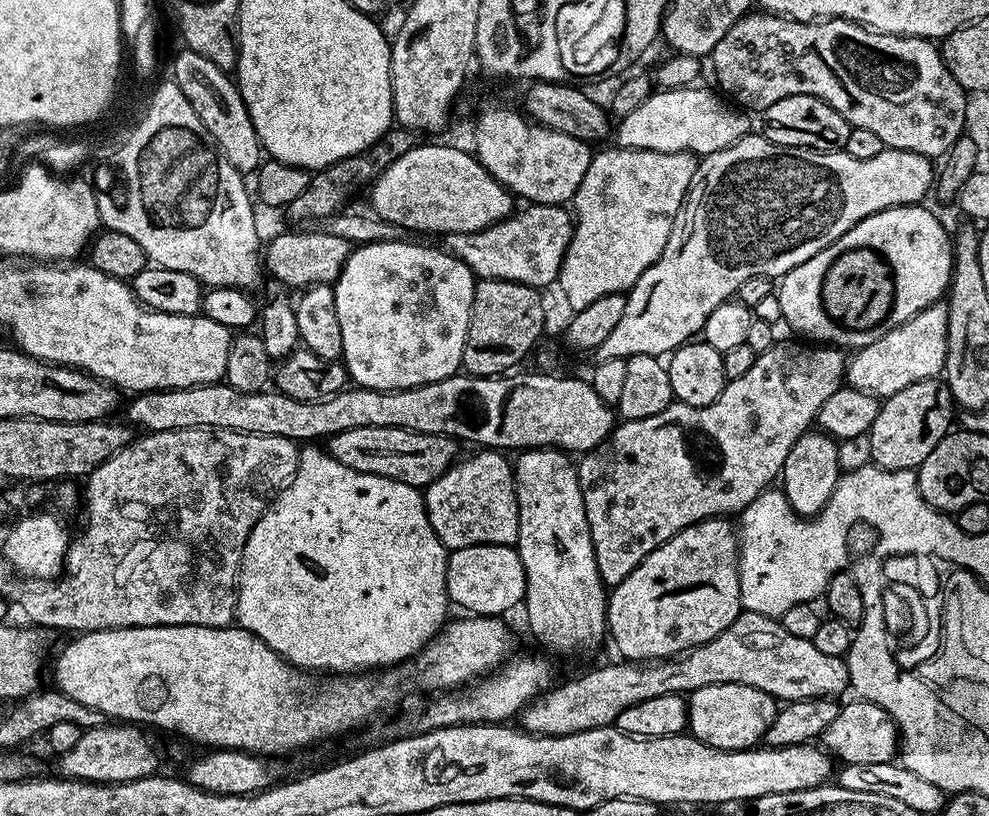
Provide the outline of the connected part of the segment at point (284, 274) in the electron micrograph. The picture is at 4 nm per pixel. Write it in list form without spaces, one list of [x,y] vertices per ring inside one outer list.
[[[292,230],[296,232],[280,232],[272,241],[265,243],[262,248],[262,268],[276,280],[281,280],[288,288],[303,290],[313,288],[315,284],[335,285],[340,277],[340,271],[344,269],[344,263],[352,253],[353,245],[346,238],[338,238],[338,234],[326,234],[323,230],[308,232],[312,230]]]

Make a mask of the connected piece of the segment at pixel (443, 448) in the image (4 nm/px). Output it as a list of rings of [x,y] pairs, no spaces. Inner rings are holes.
[[[358,426],[354,430],[346,430],[327,437],[326,440],[327,452],[335,460],[342,462],[342,466],[406,482],[406,486],[414,486],[421,490],[433,484],[443,472],[456,463],[458,459],[456,448],[457,441],[451,436],[422,434],[390,426]]]

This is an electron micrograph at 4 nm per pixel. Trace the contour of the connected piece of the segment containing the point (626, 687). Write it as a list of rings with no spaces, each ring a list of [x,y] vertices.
[[[741,611],[738,618],[734,618],[734,622],[730,622],[730,626],[726,626],[726,630],[722,630],[722,634],[718,634],[710,642],[700,644],[696,648],[692,648],[688,652],[683,653],[679,658],[669,658],[666,660],[654,660],[651,662],[619,662],[620,664],[604,664],[601,668],[592,668],[585,676],[576,676],[573,680],[568,680],[565,684],[557,683],[546,692],[540,693],[536,699],[527,704],[520,711],[518,724],[523,731],[530,732],[534,736],[561,736],[562,734],[578,734],[582,730],[598,730],[599,728],[613,727],[618,718],[618,714],[622,714],[622,710],[626,710],[630,706],[638,706],[638,702],[646,702],[646,698],[662,698],[662,694],[691,694],[694,690],[698,690],[702,686],[710,686],[711,684],[741,684],[742,686],[754,686],[758,690],[762,690],[766,694],[775,696],[777,701],[787,702],[790,700],[801,700],[802,698],[822,698],[830,696],[833,698],[843,697],[843,692],[849,691],[848,670],[845,664],[845,657],[831,656],[830,654],[822,654],[822,650],[818,650],[818,646],[814,646],[812,641],[806,638],[794,638],[794,634],[790,634],[790,630],[786,630],[780,625],[779,619],[763,616],[757,612]]]

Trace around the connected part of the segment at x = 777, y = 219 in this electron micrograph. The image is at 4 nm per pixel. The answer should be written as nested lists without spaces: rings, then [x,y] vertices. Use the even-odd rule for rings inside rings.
[[[749,134],[743,136],[738,142],[718,150],[714,154],[703,157],[696,165],[696,173],[688,187],[688,193],[684,199],[684,204],[680,208],[680,213],[676,215],[674,230],[670,230],[670,242],[666,242],[666,250],[662,250],[656,263],[652,264],[638,278],[638,282],[627,293],[628,301],[626,310],[622,310],[622,322],[614,326],[614,330],[606,337],[606,342],[595,349],[594,356],[597,361],[602,360],[627,360],[629,356],[646,354],[647,356],[663,357],[665,354],[671,354],[693,338],[699,337],[706,326],[706,318],[718,306],[722,306],[724,301],[735,297],[738,286],[746,282],[746,278],[755,276],[771,276],[773,278],[782,278],[794,266],[802,266],[806,258],[814,258],[818,250],[826,250],[846,230],[850,230],[858,222],[878,214],[882,210],[897,208],[903,204],[920,204],[923,196],[933,191],[934,188],[934,164],[931,159],[922,154],[914,154],[910,150],[898,150],[897,148],[885,148],[882,154],[876,155],[875,158],[850,158],[848,152],[815,152],[809,148],[787,148],[781,144],[770,142],[762,134]]]

